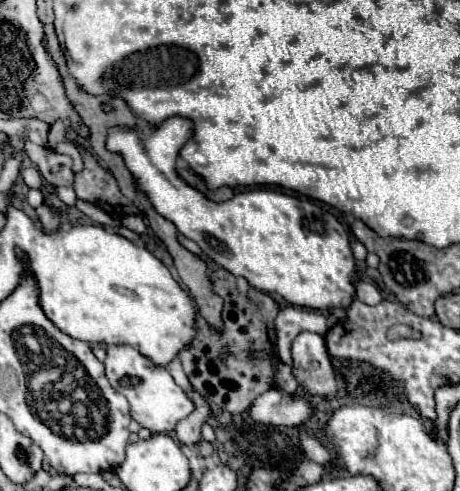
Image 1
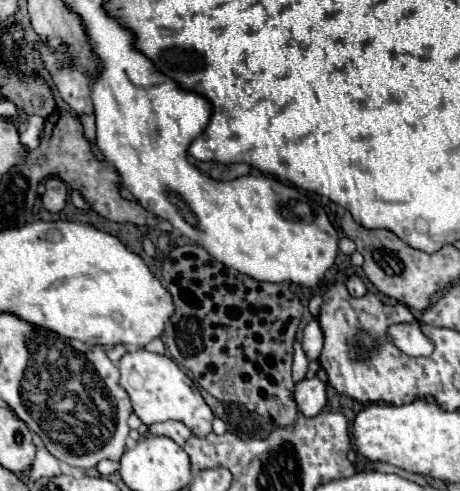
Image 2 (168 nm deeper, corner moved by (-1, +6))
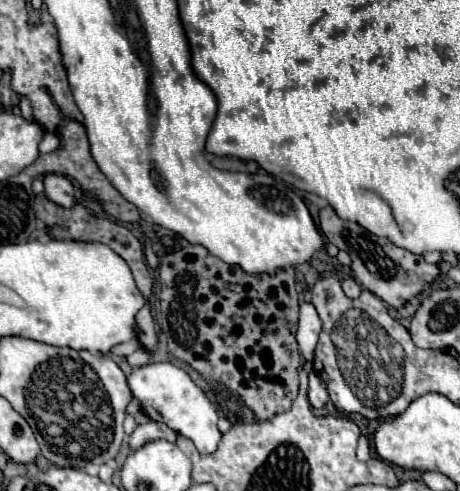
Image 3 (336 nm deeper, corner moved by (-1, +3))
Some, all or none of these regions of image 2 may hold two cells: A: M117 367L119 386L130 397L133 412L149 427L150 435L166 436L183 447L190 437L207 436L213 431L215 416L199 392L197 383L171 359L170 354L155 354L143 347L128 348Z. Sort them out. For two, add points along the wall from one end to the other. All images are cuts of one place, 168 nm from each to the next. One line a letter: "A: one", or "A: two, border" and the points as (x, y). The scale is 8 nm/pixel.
A: two, border (148, 426), (151, 423), (165, 419), (177, 419), (193, 435)

